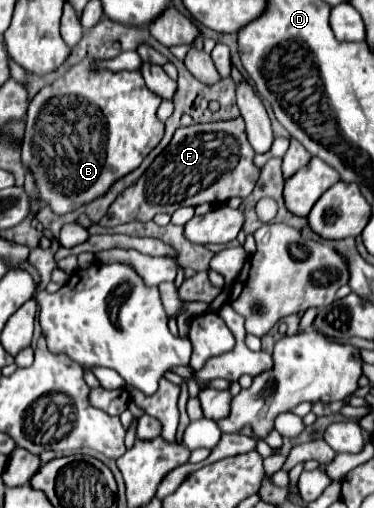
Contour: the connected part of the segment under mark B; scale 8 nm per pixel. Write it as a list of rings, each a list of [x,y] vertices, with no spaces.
[[[87,60],[73,66],[51,86],[41,88],[29,102],[25,138],[21,146],[23,164],[33,172],[41,200],[47,202],[55,214],[73,212],[81,204],[105,194],[117,178],[135,170],[163,138],[165,126],[155,116],[159,104],[161,98],[145,86],[141,72],[89,72]]]

